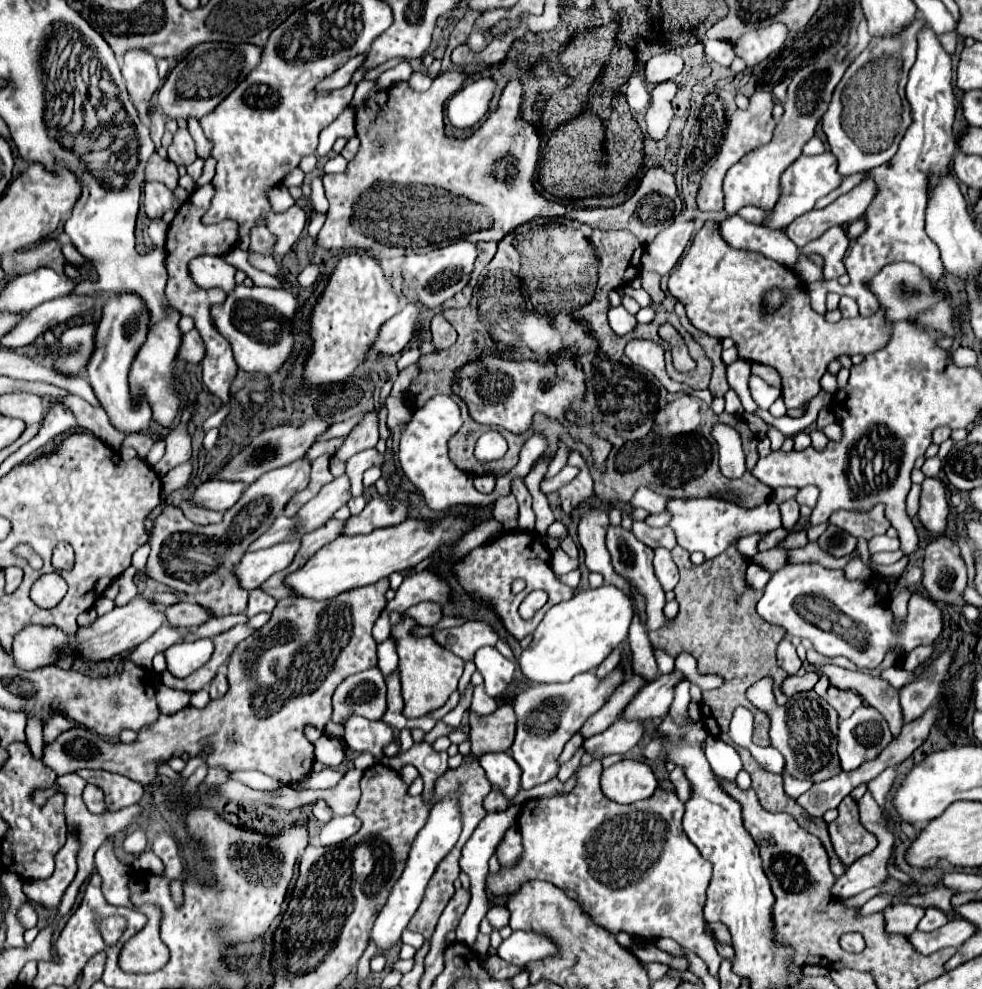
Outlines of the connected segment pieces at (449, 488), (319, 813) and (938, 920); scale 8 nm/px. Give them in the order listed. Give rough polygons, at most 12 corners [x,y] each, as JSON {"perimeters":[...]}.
{"perimeters":[[[433,396],[399,440],[399,464],[433,512],[509,496],[547,448],[531,436],[491,494],[447,456],[461,428],[451,396]],[[325,800],[313,804],[313,816],[319,822],[329,822],[333,812]],[[927,908],[917,930],[931,932],[947,922],[947,914]]]}

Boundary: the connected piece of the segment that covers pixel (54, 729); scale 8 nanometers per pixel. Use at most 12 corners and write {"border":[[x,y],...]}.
{"border":[[53,716],[45,722],[49,742],[57,734],[69,730],[73,724],[65,716]]}

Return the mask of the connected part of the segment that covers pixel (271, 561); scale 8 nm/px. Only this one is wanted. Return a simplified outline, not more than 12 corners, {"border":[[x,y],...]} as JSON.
{"border":[[299,540],[247,552],[233,574],[241,588],[259,588],[291,564]]}

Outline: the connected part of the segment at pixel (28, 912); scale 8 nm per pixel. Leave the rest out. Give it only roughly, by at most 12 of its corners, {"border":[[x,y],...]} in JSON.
{"border":[[29,902],[23,904],[17,916],[25,928],[37,924],[37,914]]}

